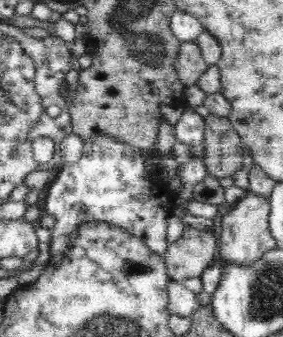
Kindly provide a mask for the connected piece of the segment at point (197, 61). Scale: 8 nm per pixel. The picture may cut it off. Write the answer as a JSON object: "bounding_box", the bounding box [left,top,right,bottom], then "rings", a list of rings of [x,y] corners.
{"bounding_box":[174,41,207,87],"rings":[[[185,41],[181,43],[179,56],[174,65],[176,75],[181,80],[181,84],[185,87],[196,86],[199,77],[207,71],[207,63],[203,59],[203,55],[197,41]]]}

